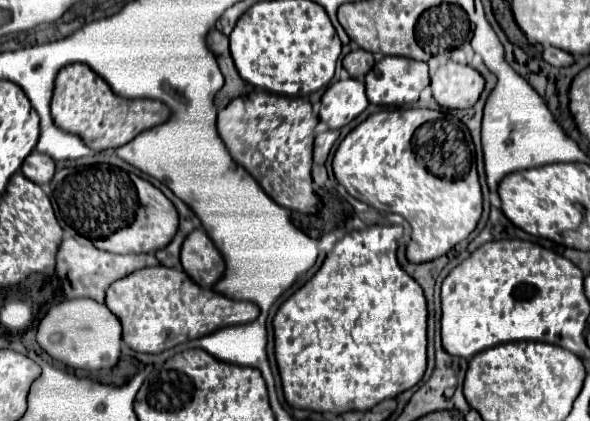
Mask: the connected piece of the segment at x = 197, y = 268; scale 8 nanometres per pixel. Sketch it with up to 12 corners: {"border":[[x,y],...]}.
{"border":[[202,228],[186,236],[180,262],[202,288],[224,274],[224,260]]}

